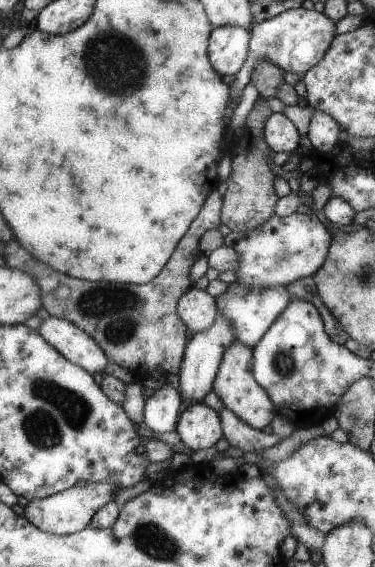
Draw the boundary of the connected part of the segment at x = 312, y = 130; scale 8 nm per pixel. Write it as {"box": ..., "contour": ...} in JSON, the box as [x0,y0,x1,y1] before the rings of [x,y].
{"box":[306,110,339,153],"contour":[[[315,110],[306,135],[314,151],[328,153],[339,142],[339,132],[339,125],[328,114]]]}

